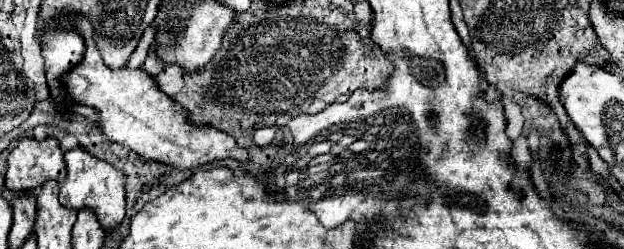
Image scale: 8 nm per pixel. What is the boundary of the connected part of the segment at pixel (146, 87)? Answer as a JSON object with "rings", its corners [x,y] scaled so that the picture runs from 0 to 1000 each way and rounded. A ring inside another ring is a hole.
{"rings":[[[117,68],[114,108],[130,124],[139,205],[133,245],[104,309],[107,373],[114,373],[114,390],[130,422],[159,438],[159,502],[178,566],[213,598],[232,639],[261,647],[287,679],[306,679],[309,663],[325,663],[364,631],[396,639],[396,606],[386,598],[370,542],[351,518],[309,510],[300,494],[300,454],[290,438],[290,422],[280,422],[271,382],[258,373],[242,301],[229,277],[175,277],[149,173],[143,84],[133,84],[133,68]]]}

